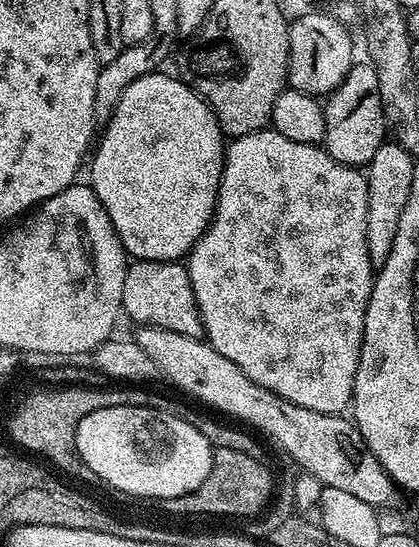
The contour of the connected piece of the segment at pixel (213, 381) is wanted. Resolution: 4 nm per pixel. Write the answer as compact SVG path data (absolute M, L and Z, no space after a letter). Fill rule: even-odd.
M138 326L135 331L133 342L152 356L152 364L156 364L163 379L166 377L176 389L191 394L196 401L219 410L214 411L219 415L227 414L222 416L239 423L247 422L242 424L263 439L271 438L299 466L299 471L311 474L328 488L352 492L356 500L364 500L364 504L373 506L375 511L390 510L397 504L400 487L386 475L376 456L372 456L349 417L312 412L312 408L300 408L300 404L292 404L260 388L260 384L248 380L228 356L220 356L220 352L202 338L180 336L180 332L168 332L168 328L159 326Z

